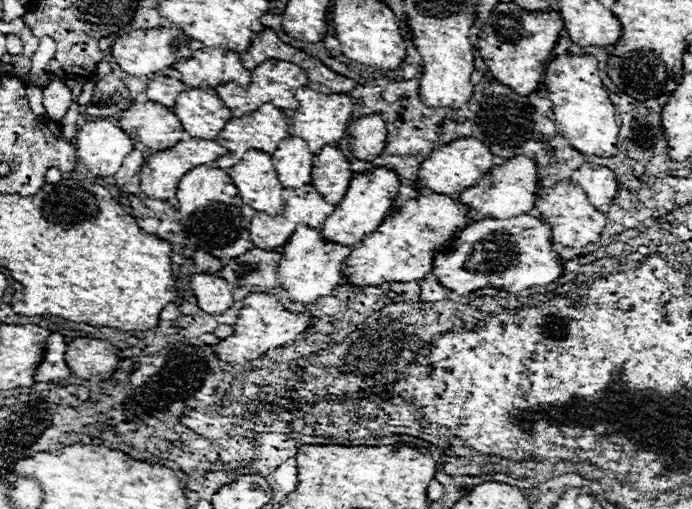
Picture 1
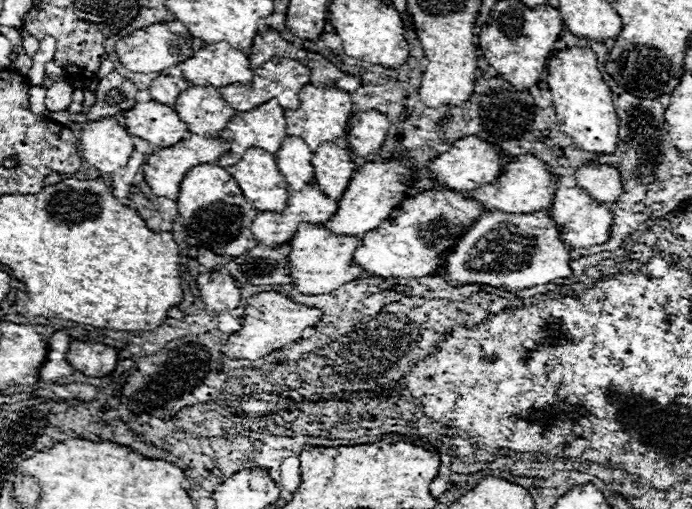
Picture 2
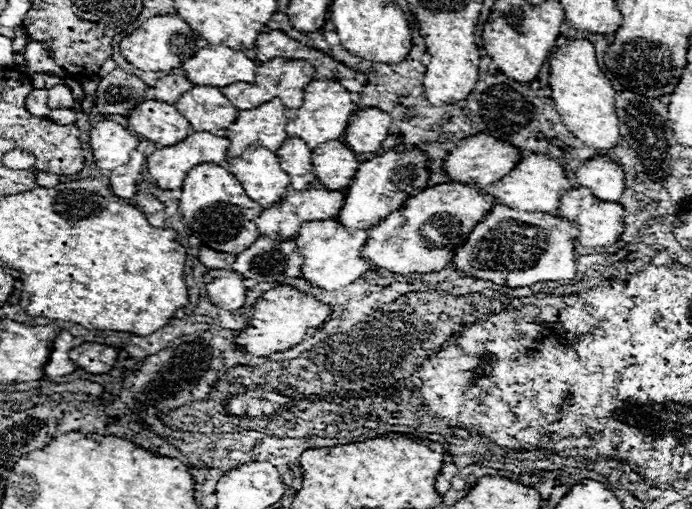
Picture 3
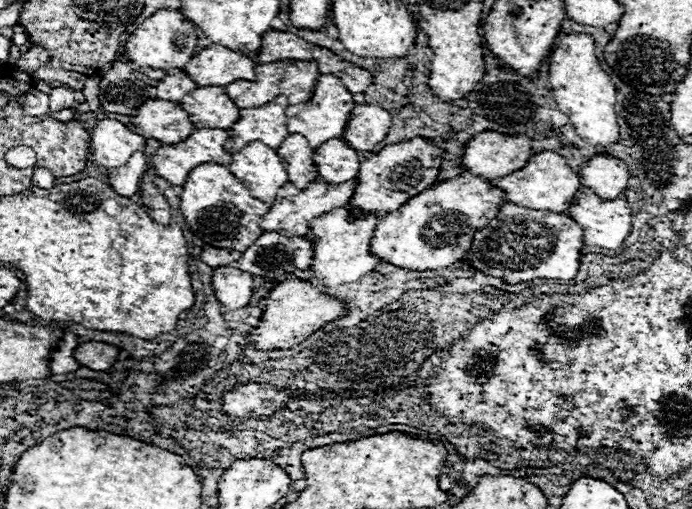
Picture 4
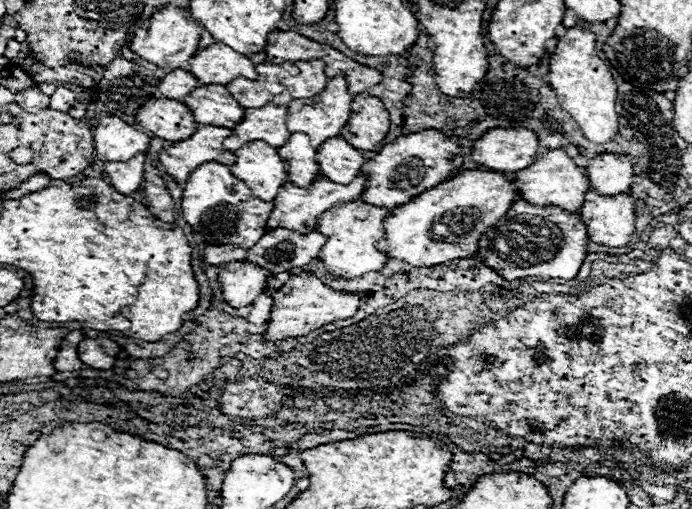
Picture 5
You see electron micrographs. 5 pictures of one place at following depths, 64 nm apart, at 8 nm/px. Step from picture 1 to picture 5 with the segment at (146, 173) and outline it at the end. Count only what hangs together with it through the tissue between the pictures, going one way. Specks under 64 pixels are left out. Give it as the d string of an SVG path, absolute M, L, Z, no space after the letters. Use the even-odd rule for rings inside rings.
M198 126L198 130L182 142L174 142L170 148L164 148L158 154L164 170L174 176L178 182L188 180L188 176L196 170L196 166L204 162L220 162L220 164L234 164L234 152L228 152L222 142L232 136L230 128L212 128L212 126Z

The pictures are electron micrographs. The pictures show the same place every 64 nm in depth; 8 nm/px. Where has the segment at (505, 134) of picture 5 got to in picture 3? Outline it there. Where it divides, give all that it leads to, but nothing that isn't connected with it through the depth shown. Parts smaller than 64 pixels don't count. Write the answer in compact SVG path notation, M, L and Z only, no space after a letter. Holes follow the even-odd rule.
M484 132L470 136L466 140L462 140L446 158L446 172L450 174L452 182L478 182L480 186L488 186L498 182L502 176L506 176L518 162L520 162L522 154L518 152L518 148L514 148L512 144L504 142L504 140L496 140L494 136L488 136Z

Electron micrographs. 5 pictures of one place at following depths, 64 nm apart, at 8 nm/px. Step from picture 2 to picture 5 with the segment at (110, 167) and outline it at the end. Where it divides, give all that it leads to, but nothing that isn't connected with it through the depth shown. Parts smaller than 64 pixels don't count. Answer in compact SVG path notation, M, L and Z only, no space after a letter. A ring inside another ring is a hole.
M102 116L94 126L94 150L102 162L126 162L138 152L146 152L148 144L150 136L118 116Z

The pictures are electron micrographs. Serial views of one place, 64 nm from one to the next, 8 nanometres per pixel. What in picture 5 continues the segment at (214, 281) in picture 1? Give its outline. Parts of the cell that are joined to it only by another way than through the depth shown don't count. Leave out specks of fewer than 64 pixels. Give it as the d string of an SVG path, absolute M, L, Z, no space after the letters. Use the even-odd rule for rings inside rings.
M242 260L242 262L228 262L226 266L222 266L218 280L222 284L226 302L232 308L240 308L250 306L266 290L264 280L270 276L272 274L260 268L258 264L248 264L246 260Z

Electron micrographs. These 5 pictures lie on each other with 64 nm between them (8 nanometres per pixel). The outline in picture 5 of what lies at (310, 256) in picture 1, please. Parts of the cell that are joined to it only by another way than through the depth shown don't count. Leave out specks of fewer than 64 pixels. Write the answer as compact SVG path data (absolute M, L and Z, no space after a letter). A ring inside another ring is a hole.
M354 200L352 204L336 204L336 208L324 212L324 216L320 216L318 230L328 236L328 242L320 250L320 258L324 260L328 272L338 278L356 278L366 272L380 272L390 258L386 252L380 252L376 244L386 234L384 218L390 214L390 208L372 206L362 200Z

